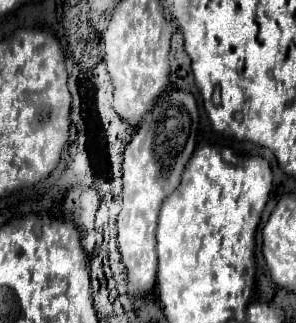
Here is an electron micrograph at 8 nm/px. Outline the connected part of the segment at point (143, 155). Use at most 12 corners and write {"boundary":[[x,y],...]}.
{"boundary":[[165,90],[123,152],[117,244],[129,294],[155,286],[155,228],[197,146],[189,90]]}

